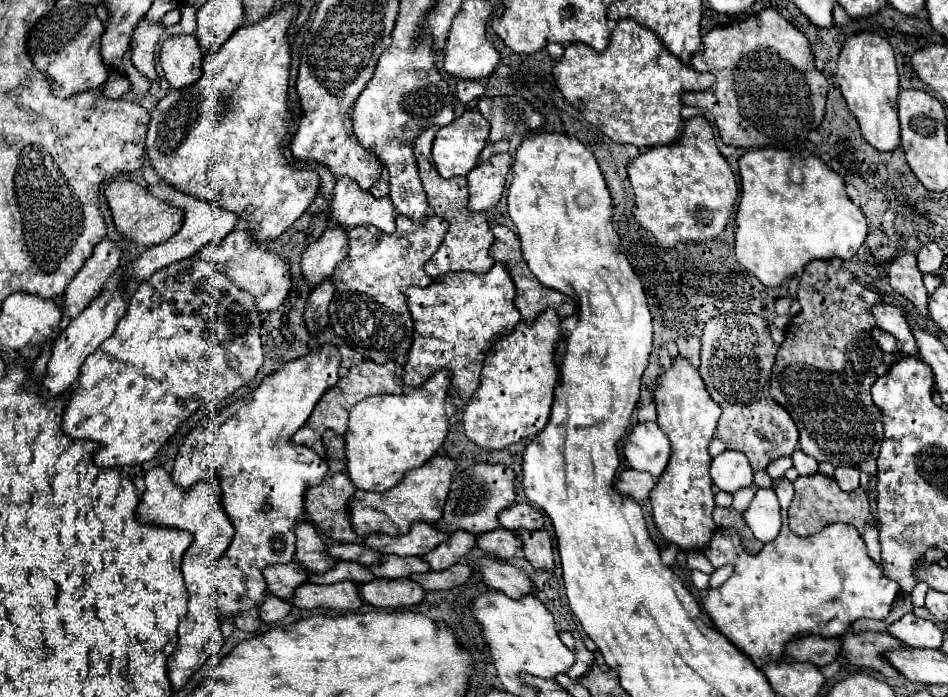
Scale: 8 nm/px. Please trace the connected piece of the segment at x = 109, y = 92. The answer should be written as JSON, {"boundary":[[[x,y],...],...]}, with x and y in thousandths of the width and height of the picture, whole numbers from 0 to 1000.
{"boundary":[[[114,100],[114,115],[110,118],[110,135],[114,141],[129,141],[139,126],[137,115],[122,100]]]}

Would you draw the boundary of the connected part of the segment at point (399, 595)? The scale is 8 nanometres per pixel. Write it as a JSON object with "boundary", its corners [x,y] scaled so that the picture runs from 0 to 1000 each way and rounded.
{"boundary":[[[432,829],[422,832],[392,832],[378,841],[378,852],[384,864],[397,872],[428,872],[447,858],[447,846]]]}

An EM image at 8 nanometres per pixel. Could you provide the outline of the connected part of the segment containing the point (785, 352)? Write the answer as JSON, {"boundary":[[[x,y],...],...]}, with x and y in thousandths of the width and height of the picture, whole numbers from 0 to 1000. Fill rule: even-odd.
{"boundary":[[[859,373],[844,399],[842,433],[846,445],[831,462],[829,488],[814,528],[812,565],[840,605],[844,643],[850,654],[863,663],[876,663],[878,669],[897,669],[914,680],[924,680],[924,657],[932,631],[932,605],[926,582],[920,577],[918,557],[926,542],[924,528],[930,522],[932,505],[920,482],[920,471],[924,471],[920,442],[930,433],[930,425],[907,410],[892,385],[880,385],[876,376]]]}

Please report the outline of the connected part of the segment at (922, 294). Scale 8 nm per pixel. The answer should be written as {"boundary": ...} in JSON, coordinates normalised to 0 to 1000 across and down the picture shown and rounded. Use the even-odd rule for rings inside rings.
{"boundary":[[[956,362],[956,364],[947,367],[941,376],[939,387],[937,387],[937,399],[939,399],[939,410],[947,422],[951,422],[954,428],[958,428],[968,442],[968,448],[979,462],[983,462],[983,456],[979,451],[979,442],[977,442],[979,419],[977,419],[975,405],[973,405],[973,390],[966,382],[966,364],[964,362]]]}

